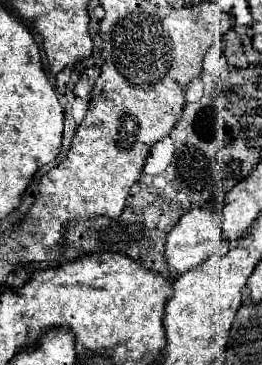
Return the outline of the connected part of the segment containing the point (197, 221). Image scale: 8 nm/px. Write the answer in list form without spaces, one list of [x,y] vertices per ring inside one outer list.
[[[198,207],[188,211],[176,227],[168,233],[166,247],[164,247],[164,259],[168,263],[170,277],[180,277],[196,267],[200,267],[212,253],[226,253],[228,243],[222,239],[222,227],[218,227],[218,217],[208,207]]]

